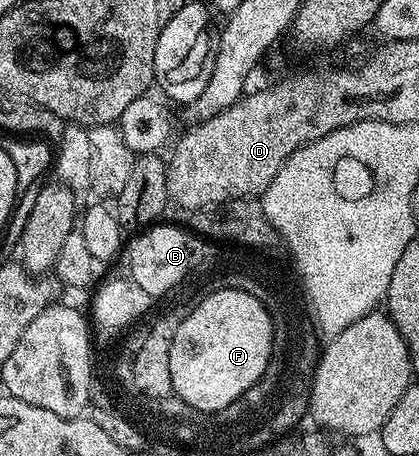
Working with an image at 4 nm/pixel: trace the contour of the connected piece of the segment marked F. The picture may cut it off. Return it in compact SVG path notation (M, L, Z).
M237 288L218 290L202 298L174 334L167 364L173 393L203 412L222 410L262 378L271 349L272 320L263 302Z

